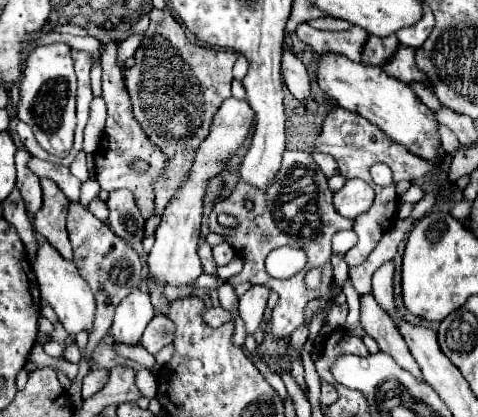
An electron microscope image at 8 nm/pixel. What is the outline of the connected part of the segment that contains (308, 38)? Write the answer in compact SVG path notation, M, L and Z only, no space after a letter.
M301 23L295 31L303 43L313 47L319 55L337 53L345 55L351 61L361 61L363 45L367 43L369 35L361 27L349 27L347 31L319 31L309 27L307 23Z

